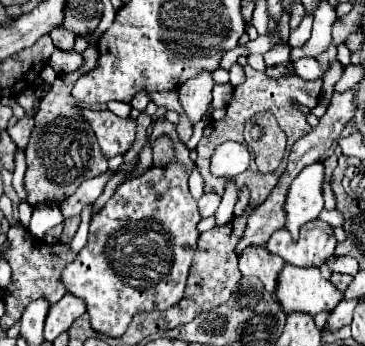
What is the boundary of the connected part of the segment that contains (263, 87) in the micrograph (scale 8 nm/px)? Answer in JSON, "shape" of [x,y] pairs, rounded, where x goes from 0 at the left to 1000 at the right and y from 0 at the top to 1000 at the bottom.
{"shape":[[[674,188],[668,205],[674,205],[674,234],[641,257],[636,292],[619,309],[619,338],[608,350],[581,350],[559,373],[559,390],[553,390],[553,402],[548,402],[542,425],[537,425],[537,436],[542,436],[537,471],[548,483],[548,500],[553,500],[559,523],[564,523],[564,552],[592,552],[603,564],[608,564],[619,512],[592,512],[592,506],[575,500],[575,460],[581,460],[592,425],[608,419],[614,408],[658,408],[658,413],[668,413],[668,361],[674,361],[674,350],[685,350],[701,327],[745,321],[751,338],[756,338],[756,350],[762,350],[762,361],[789,390],[789,425],[784,425],[784,436],[789,436],[827,390],[844,390],[849,373],[855,373],[849,355],[838,350],[838,332],[827,321],[811,321],[795,303],[795,292],[811,286],[816,298],[827,298],[844,315],[855,315],[860,303],[871,303],[871,275],[877,275],[877,257],[882,257],[882,240],[871,240],[871,234],[838,234],[838,228],[827,228],[811,211],[789,211],[789,217],[773,217],[767,228],[745,228],[723,205],[701,205],[685,188]]]}

